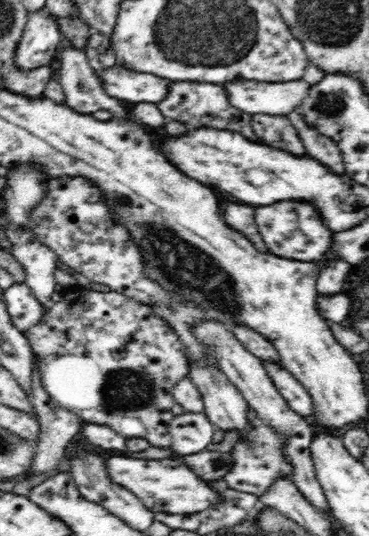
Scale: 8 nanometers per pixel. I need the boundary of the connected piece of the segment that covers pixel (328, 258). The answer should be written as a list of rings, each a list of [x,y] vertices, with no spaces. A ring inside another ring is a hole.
[[[286,200],[270,206],[258,206],[255,208],[255,222],[269,253],[292,261],[315,261],[322,264],[322,270],[316,282],[318,296],[342,293],[346,276],[352,267],[333,254],[332,230],[326,227],[320,212],[312,204]]]

